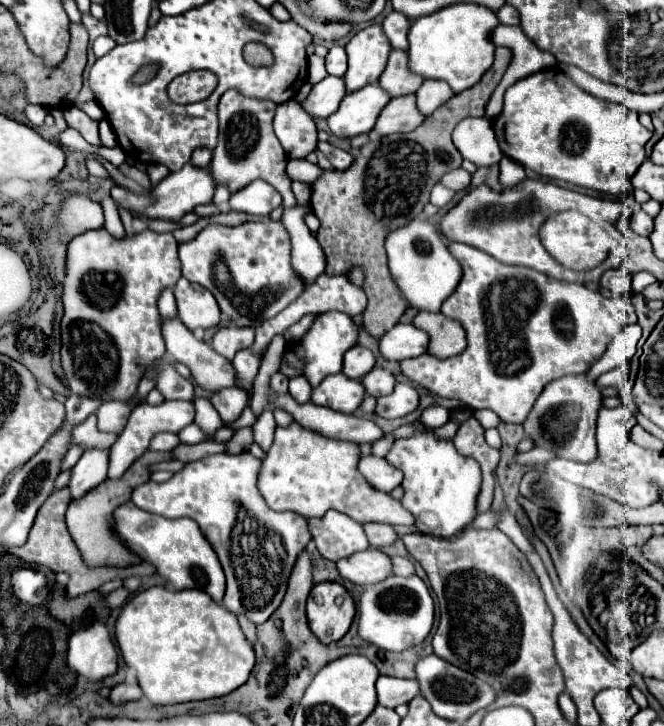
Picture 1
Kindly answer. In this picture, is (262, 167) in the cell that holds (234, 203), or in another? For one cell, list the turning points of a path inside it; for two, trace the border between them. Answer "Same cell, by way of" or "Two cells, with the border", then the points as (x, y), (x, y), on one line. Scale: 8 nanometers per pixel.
Two cells, with the border (232, 194), (235, 194), (239, 189), (243, 189), (251, 181), (262, 179), (273, 185), (281, 194), (283, 205)

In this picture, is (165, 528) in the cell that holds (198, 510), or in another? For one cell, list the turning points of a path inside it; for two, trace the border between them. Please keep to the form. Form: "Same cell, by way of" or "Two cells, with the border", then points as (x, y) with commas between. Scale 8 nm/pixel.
Two cells, with the border (130, 502), (133, 502), (143, 511), (161, 515), (161, 517), (193, 519), (193, 521), (199, 524), (207, 541), (214, 547), (220, 561)

